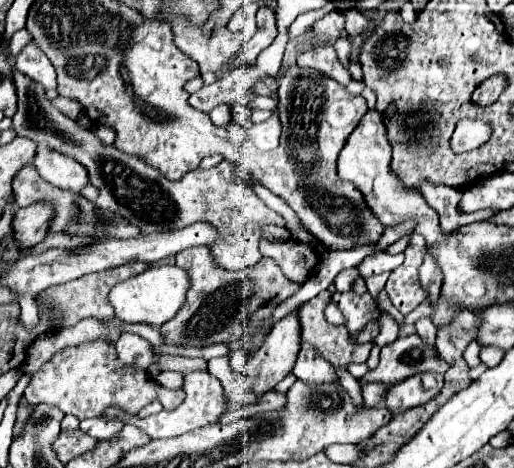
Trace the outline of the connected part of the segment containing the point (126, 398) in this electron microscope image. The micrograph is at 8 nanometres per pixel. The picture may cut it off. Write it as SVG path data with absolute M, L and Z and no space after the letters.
M104 339L58 351L44 367L32 375L32 381L24 391L28 403L50 403L64 413L76 415L78 419L98 417L108 407L120 407L122 413L136 415L144 405L152 401L160 401L164 407L176 409L184 401L184 395L186 393L182 389L166 389L158 385L148 371L120 363L114 345L108 345Z

